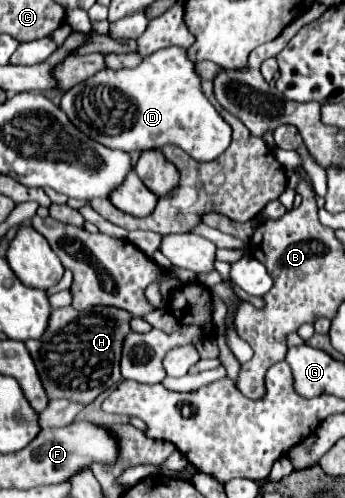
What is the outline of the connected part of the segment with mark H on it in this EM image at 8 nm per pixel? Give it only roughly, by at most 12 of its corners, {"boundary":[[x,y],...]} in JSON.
{"boundary":[[58,308],[26,340],[50,400],[116,386],[132,316]]}

